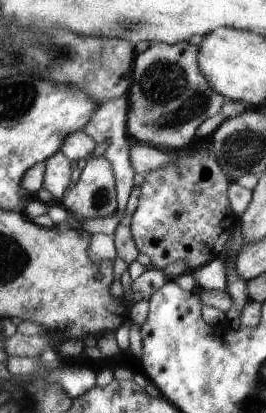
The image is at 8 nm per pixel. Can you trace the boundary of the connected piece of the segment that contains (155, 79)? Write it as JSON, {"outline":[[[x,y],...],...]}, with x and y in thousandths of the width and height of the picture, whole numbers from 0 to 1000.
{"outline":[[[703,97],[654,109],[575,102],[553,121],[519,131],[496,174],[496,208],[485,211],[481,235],[481,324],[534,346],[560,346],[628,366],[665,368],[707,363],[711,344],[726,339],[741,305],[771,286],[816,276],[823,262],[861,245],[850,232],[801,218],[778,186],[752,172],[741,102]]]}

